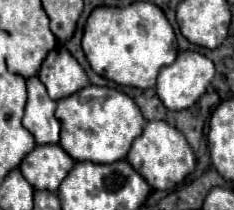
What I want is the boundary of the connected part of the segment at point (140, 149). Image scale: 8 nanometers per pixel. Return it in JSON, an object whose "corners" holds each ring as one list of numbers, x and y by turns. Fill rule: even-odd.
{"corners":[[151,121,145,125,141,137,133,141,127,161,135,167,135,171,139,171,139,175,143,175,143,179,153,189,159,189,159,191,173,189,195,169,195,155,187,139,179,131,175,131,175,127,163,121]]}

